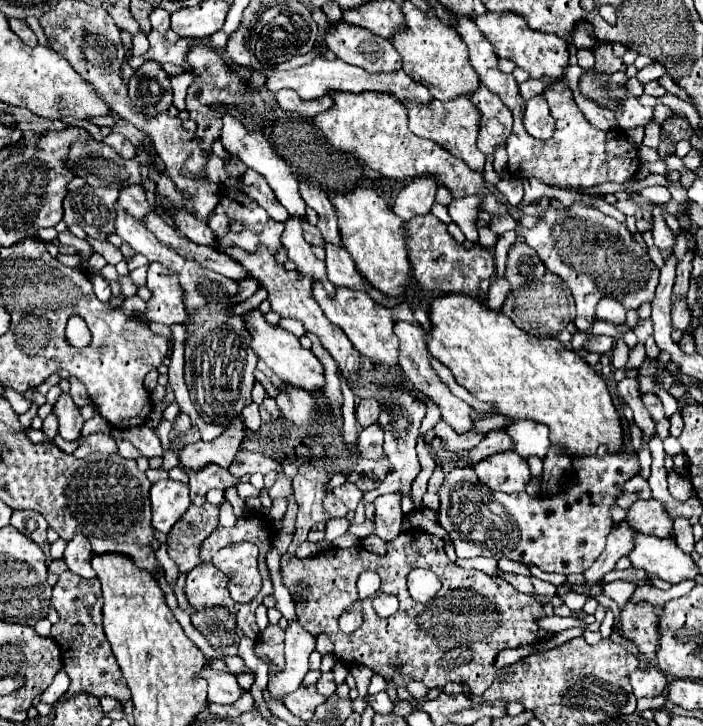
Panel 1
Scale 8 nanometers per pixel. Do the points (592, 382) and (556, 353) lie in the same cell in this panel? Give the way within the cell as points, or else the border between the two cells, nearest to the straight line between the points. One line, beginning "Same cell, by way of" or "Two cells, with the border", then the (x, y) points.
Same cell, by way of (586, 376), (565, 369)

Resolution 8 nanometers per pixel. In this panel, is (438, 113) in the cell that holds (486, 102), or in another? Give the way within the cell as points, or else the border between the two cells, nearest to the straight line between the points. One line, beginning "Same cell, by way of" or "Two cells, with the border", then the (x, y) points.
Two cells, with the border (471, 100), (471, 102), (477, 107), (477, 110), (481, 112), (481, 124), (477, 140), (477, 147), (486, 156), (484, 172), (482, 173)

